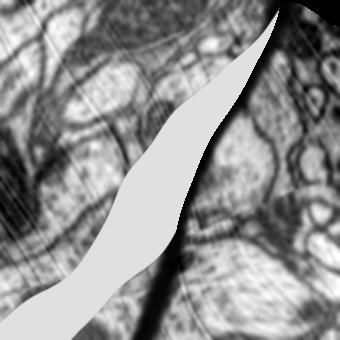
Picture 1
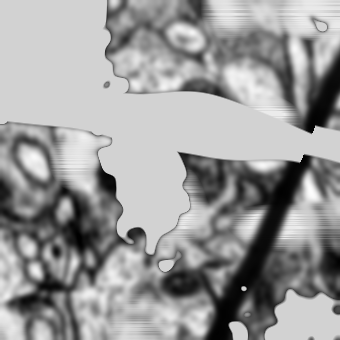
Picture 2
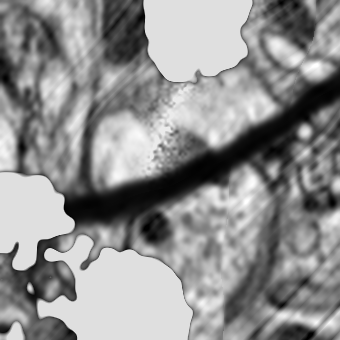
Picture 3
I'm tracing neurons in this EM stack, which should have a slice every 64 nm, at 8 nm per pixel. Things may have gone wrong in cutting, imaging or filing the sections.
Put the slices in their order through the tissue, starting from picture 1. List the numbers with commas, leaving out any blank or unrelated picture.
1, 3, 2

